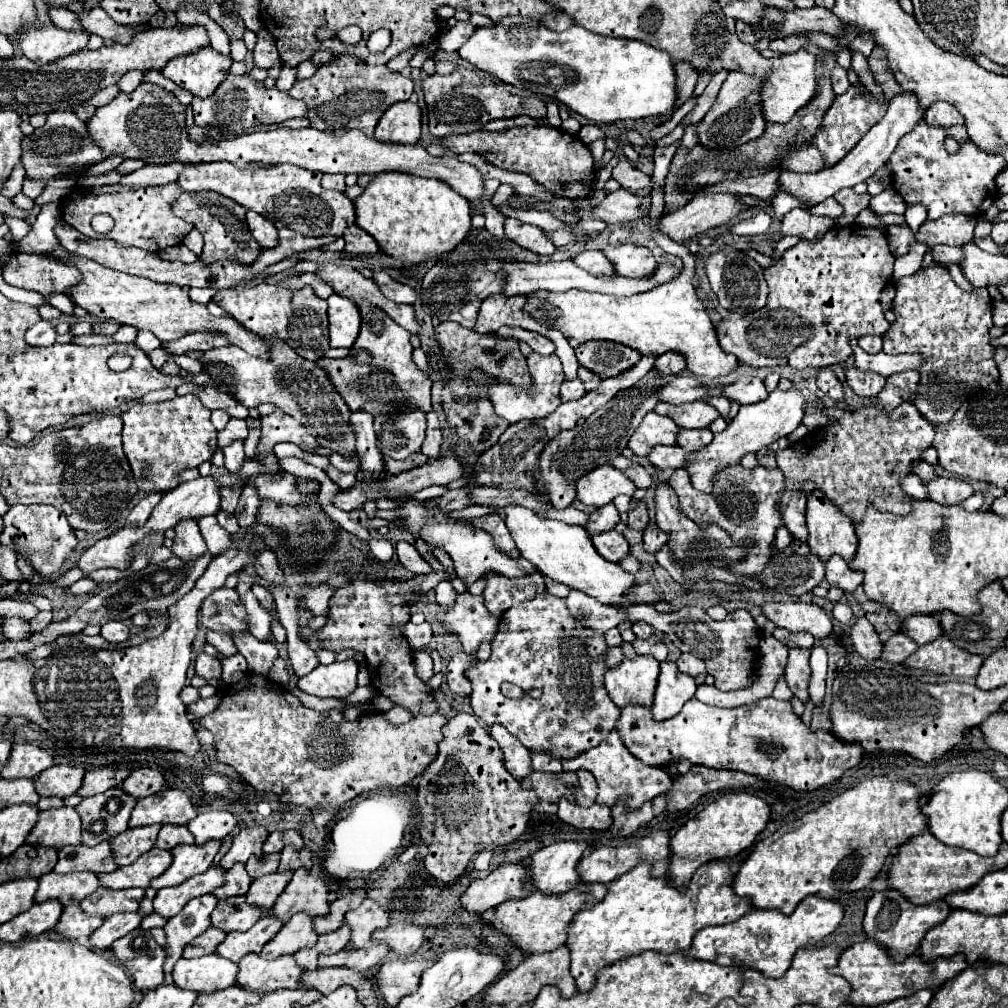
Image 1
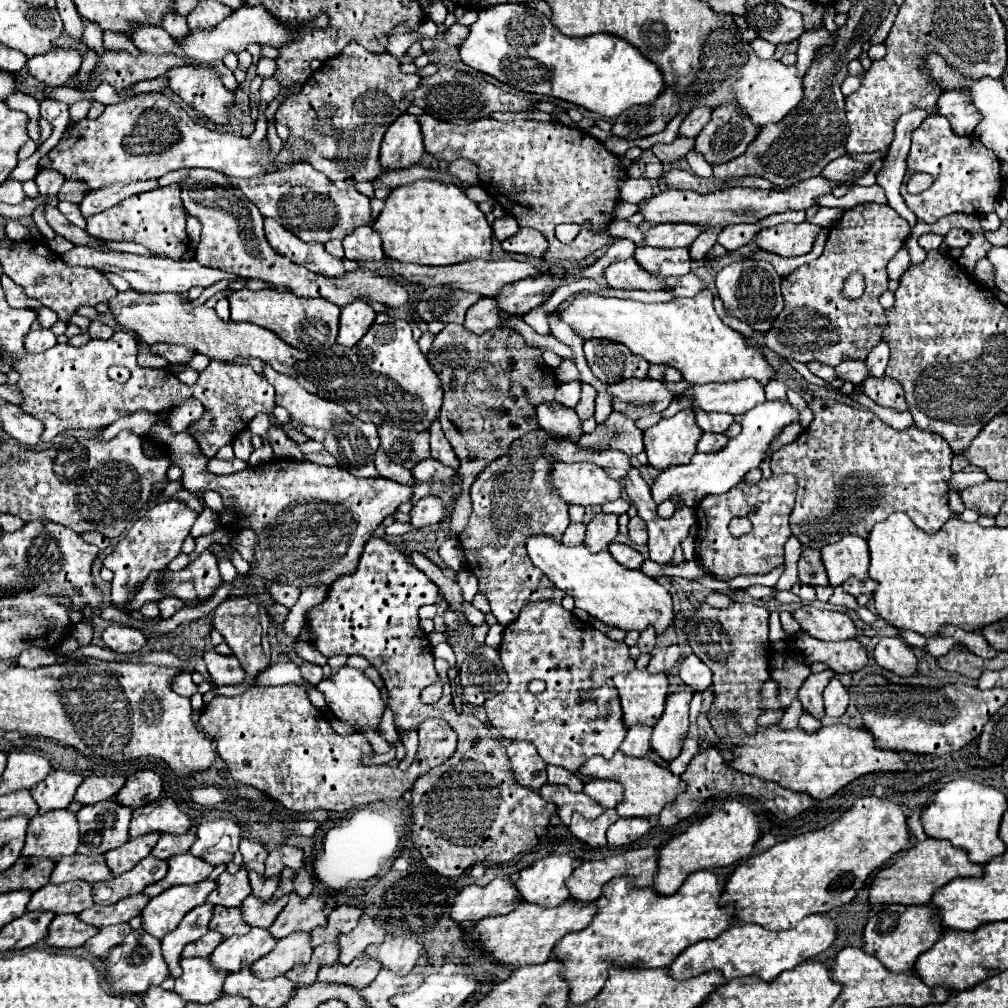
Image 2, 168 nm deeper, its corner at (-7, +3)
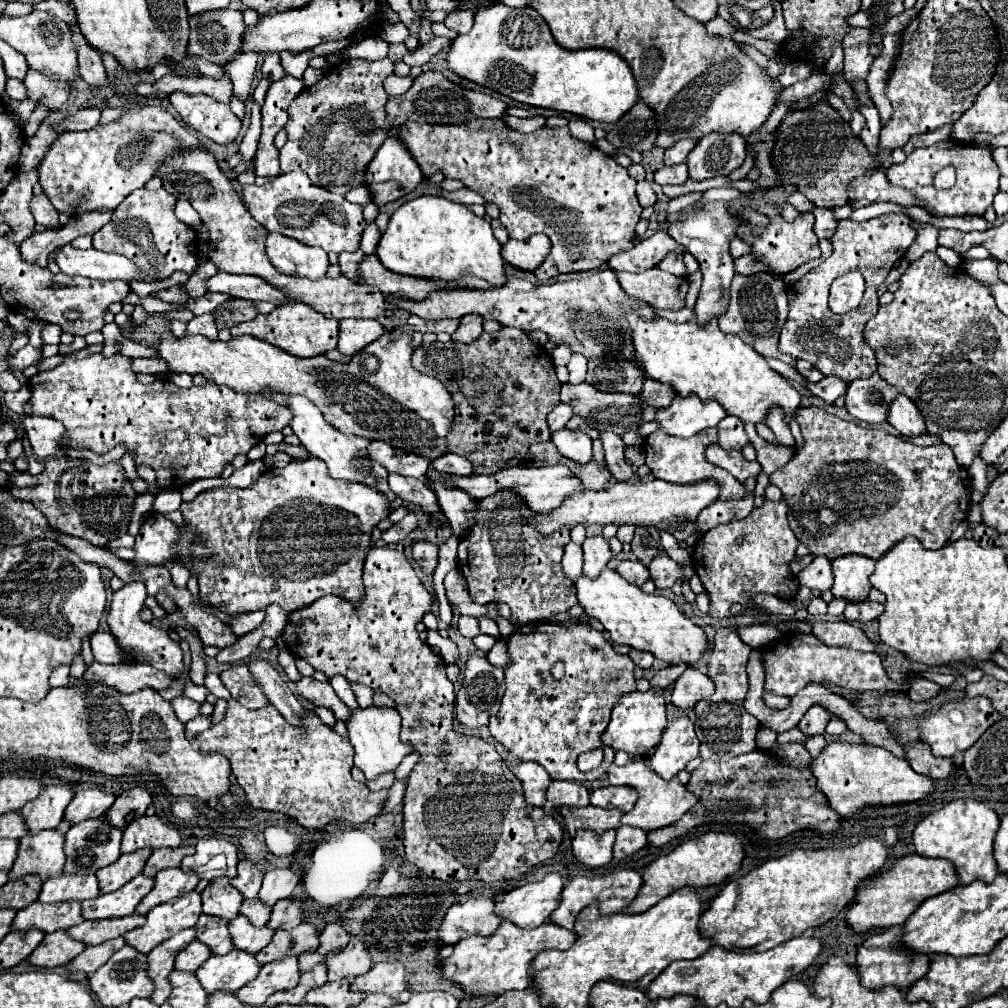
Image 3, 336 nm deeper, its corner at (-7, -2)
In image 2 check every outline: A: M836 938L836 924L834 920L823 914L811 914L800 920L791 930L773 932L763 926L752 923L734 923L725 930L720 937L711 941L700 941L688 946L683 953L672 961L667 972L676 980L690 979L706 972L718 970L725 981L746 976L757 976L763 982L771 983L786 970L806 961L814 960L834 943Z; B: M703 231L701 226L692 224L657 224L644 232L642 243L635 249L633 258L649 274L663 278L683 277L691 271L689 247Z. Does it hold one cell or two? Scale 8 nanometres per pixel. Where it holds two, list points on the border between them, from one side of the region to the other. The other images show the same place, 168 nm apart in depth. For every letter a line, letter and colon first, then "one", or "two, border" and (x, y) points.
A: one
B: two, border (638, 246), (667, 248), (684, 246), (688, 248)

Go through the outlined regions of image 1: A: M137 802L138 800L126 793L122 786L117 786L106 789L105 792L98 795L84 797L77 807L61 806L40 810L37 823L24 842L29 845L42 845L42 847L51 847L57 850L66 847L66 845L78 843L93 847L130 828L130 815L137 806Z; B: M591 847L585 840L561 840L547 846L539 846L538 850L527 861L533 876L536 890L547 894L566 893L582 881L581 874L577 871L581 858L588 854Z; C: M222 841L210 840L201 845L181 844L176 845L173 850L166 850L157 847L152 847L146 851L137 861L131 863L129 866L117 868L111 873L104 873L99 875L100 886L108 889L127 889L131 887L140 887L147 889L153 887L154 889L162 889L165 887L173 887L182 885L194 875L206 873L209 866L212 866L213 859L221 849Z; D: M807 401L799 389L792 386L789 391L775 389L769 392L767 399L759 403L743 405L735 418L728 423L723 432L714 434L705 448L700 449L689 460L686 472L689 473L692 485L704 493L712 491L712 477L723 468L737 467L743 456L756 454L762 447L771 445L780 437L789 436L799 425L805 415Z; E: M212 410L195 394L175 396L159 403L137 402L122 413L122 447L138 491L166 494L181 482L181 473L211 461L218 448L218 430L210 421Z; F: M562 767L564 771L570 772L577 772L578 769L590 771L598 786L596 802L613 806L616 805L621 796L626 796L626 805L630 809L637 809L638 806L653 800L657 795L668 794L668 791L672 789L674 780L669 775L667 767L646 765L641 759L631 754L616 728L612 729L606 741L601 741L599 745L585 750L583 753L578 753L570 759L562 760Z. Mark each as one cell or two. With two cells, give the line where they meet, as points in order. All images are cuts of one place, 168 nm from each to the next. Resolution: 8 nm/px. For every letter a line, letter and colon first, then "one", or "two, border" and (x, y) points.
A: two, border (75, 807), (81, 821), (81, 842)
B: one
C: two, border (172, 850), (170, 864), (150, 882), (150, 885)
D: one
E: one
F: one

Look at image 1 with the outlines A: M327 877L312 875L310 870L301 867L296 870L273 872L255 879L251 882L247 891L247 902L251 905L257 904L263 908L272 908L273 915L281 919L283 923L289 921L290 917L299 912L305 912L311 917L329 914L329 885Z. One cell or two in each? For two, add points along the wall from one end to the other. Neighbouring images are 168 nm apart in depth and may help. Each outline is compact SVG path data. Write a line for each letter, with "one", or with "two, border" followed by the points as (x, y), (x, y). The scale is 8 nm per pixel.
A: two, border (294, 870), (292, 877), (280, 892), (272, 907)

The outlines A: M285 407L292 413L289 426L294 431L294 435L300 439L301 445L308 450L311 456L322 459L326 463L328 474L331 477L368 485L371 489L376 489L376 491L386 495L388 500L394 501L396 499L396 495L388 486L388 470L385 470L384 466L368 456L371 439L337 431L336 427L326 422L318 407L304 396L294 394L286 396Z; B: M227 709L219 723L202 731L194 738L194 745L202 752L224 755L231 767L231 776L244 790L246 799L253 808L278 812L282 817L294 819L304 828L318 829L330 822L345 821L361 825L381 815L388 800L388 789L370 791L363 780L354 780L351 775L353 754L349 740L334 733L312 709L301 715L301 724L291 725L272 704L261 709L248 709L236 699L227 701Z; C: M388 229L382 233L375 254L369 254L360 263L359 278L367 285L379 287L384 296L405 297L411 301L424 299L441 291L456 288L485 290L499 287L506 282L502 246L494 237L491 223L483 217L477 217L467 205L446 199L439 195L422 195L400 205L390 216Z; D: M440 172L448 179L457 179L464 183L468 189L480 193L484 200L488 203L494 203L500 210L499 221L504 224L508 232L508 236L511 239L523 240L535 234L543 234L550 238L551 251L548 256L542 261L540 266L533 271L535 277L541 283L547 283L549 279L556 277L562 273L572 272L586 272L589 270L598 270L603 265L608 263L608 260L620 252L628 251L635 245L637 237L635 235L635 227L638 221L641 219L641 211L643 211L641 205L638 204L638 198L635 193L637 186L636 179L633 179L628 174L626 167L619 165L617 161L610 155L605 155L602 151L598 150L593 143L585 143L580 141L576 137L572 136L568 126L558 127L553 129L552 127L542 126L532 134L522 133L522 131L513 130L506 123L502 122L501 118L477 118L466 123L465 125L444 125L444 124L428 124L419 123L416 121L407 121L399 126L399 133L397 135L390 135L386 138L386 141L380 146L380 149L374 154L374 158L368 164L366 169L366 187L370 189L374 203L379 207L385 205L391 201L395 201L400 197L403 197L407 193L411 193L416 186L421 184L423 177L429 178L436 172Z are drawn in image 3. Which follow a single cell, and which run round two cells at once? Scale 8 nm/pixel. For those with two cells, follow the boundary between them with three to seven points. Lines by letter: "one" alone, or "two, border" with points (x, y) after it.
A: one
B: one
C: two, border (375, 254), (387, 268), (395, 272), (433, 277), (441, 281), (453, 280), (458, 286)
D: two, border (397, 135), (403, 141), (423, 176)

